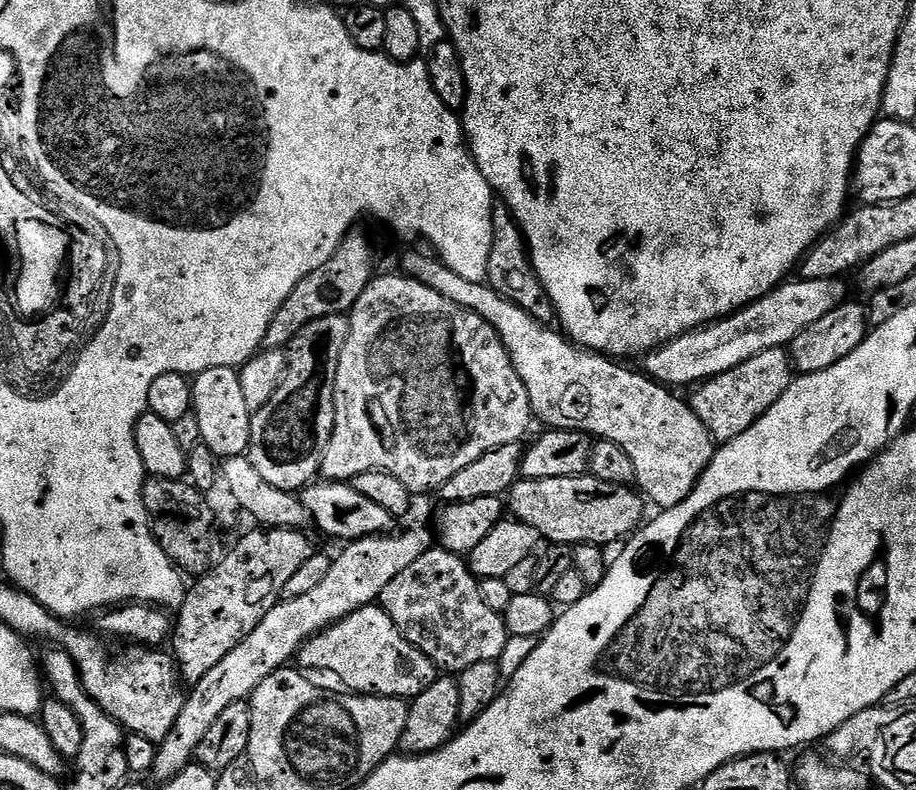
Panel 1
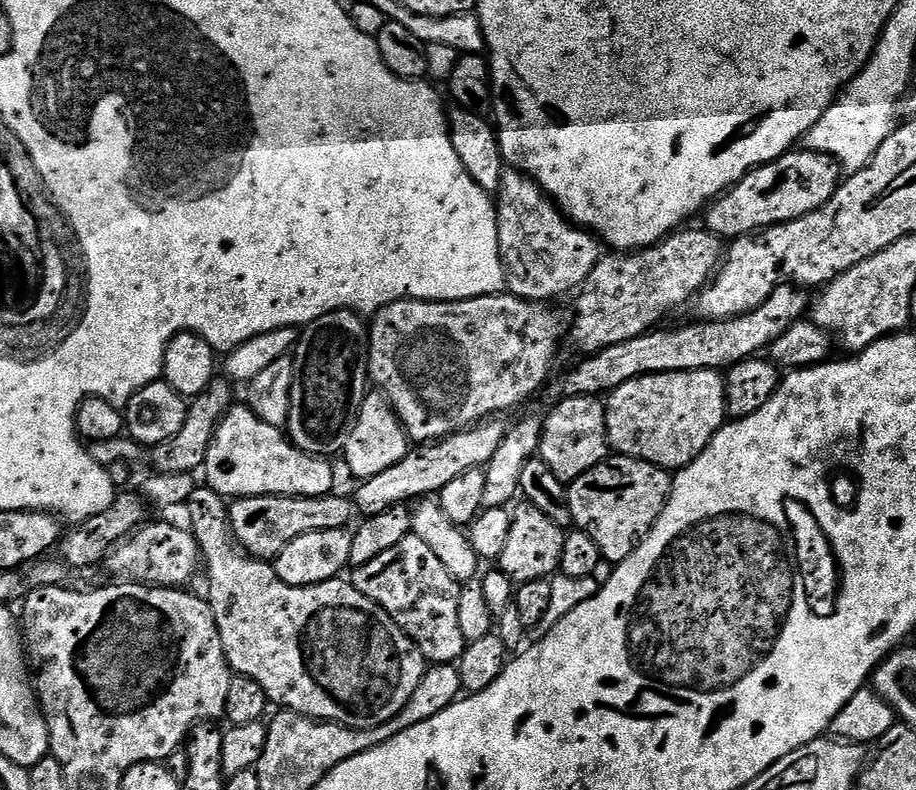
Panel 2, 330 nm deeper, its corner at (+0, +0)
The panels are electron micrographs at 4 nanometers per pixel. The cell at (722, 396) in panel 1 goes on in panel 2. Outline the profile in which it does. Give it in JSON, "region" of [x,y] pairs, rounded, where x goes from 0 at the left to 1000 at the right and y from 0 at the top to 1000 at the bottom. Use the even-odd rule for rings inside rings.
{"region":[[[779,468],[698,476],[675,489],[662,506],[664,566],[669,573],[741,595],[760,582],[795,527],[790,476]]]}

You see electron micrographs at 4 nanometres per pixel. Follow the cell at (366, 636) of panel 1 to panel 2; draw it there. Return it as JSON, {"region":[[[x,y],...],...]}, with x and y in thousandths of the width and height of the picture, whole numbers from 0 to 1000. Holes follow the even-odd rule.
{"region":[[[214,615],[203,637],[204,667],[207,670],[210,680],[216,686],[225,719],[227,714],[225,758],[234,777],[234,787],[238,787],[238,803],[242,808],[242,823],[249,834],[250,846],[259,856],[277,858],[277,863],[282,863],[282,868],[286,868],[286,873],[290,873],[293,885],[298,892],[306,891],[301,894],[323,901],[328,906],[335,906],[337,911],[352,911],[360,916],[372,916],[379,922],[412,922],[426,914],[426,909],[430,909],[430,904],[434,904],[439,899],[439,894],[443,894],[443,889],[448,889],[448,878],[452,878],[452,873],[456,873],[456,863],[461,863],[463,857],[465,837],[463,829],[456,823],[456,818],[428,786],[426,777],[421,777],[421,772],[417,772],[408,761],[400,757],[400,752],[395,752],[379,733],[357,734],[333,744],[317,742],[312,737],[308,737],[308,732],[303,732],[300,718],[296,713],[281,709],[260,697],[253,677],[253,663],[249,659],[250,642],[250,634],[246,629],[239,628],[235,620],[226,615]]]}

